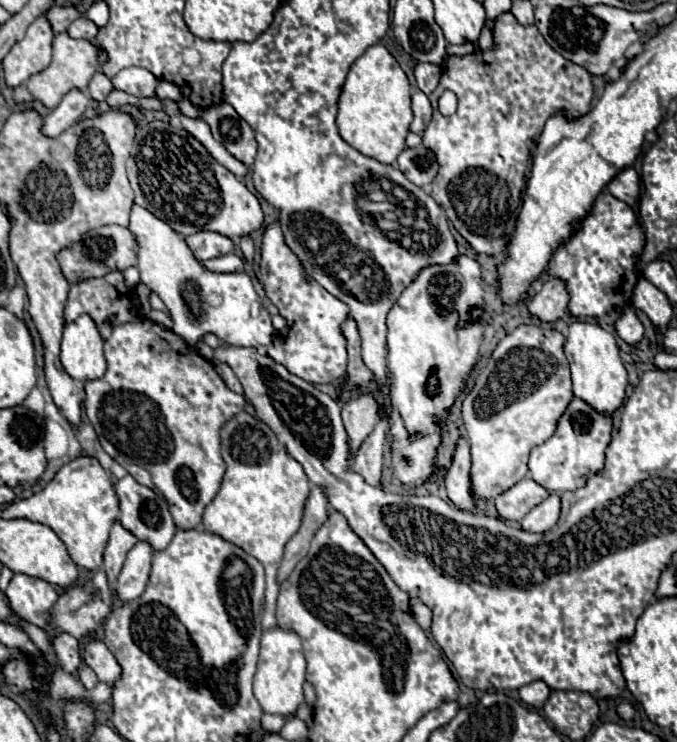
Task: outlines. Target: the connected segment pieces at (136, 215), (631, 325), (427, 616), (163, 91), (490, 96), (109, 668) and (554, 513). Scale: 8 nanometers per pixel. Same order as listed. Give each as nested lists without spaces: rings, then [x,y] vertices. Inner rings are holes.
[[[136,204],[132,206],[128,230],[136,240],[136,266],[140,272],[140,282],[134,292],[144,316],[150,314],[148,298],[150,292],[154,292],[172,314],[172,330],[192,346],[206,332],[214,332],[220,340],[232,346],[268,346],[272,342],[274,326],[270,314],[262,306],[262,300],[258,300],[246,272],[216,274],[206,270],[190,252],[184,236]]]
[[[628,306],[622,316],[616,320],[616,330],[618,336],[626,342],[626,344],[638,344],[644,336],[644,326],[636,316],[636,310],[632,306]]]
[[[412,598],[412,600],[410,600],[410,610],[412,610],[414,620],[420,624],[420,628],[428,632],[428,630],[430,630],[430,620],[432,620],[430,608],[428,608],[424,602],[420,602],[418,598]]]
[[[160,80],[160,82],[158,82],[156,95],[162,99],[171,99],[174,101],[182,100],[180,88],[176,88],[176,84],[172,84],[172,82],[168,82],[168,80]]]
[[[502,12],[494,20],[492,40],[494,46],[490,50],[446,58],[440,82],[430,94],[434,116],[422,134],[422,144],[434,152],[440,164],[436,178],[432,180],[430,196],[444,208],[448,220],[476,252],[500,256],[504,254],[506,236],[514,230],[522,206],[522,190],[526,186],[524,174],[540,128],[544,128],[548,116],[556,112],[564,112],[566,116],[586,114],[592,104],[592,76],[586,68],[572,64],[554,52],[534,24],[522,26],[512,12]],[[444,90],[452,90],[458,96],[458,110],[452,116],[442,116],[438,110],[438,98]]]
[[[90,640],[84,646],[84,662],[96,672],[98,680],[104,684],[114,688],[116,680],[120,680],[120,664],[116,662],[116,658],[112,656],[104,642]]]
[[[550,494],[542,504],[532,508],[520,520],[520,526],[526,532],[538,532],[538,534],[542,534],[542,532],[550,530],[558,522],[558,514],[560,514],[560,498],[556,494]]]

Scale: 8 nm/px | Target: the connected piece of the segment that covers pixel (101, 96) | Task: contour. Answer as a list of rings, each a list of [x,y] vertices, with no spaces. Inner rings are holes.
[[[96,72],[96,74],[92,76],[90,84],[88,84],[88,92],[90,92],[90,96],[92,96],[94,100],[102,102],[102,100],[106,100],[106,96],[108,96],[110,90],[112,90],[112,82],[110,82],[110,78],[106,78],[102,72]]]

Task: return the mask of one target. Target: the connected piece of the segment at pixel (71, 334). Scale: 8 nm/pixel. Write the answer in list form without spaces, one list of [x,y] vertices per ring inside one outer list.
[[[88,314],[64,326],[60,360],[64,370],[76,380],[86,382],[104,376],[106,360],[102,354],[102,336]]]

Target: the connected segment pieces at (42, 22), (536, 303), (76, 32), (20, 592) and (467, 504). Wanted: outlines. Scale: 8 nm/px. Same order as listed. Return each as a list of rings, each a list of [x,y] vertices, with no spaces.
[[[38,16],[26,30],[24,38],[16,42],[2,60],[4,78],[8,86],[26,82],[32,74],[44,70],[52,58],[52,28],[46,16]]]
[[[550,276],[544,282],[542,290],[530,300],[528,310],[544,322],[554,322],[566,314],[568,300],[570,300],[570,294],[566,290],[564,280]]]
[[[78,18],[68,26],[68,34],[72,38],[82,38],[82,40],[90,40],[90,42],[96,38],[96,32],[98,32],[96,24],[86,18]]]
[[[14,574],[6,588],[6,596],[20,618],[38,624],[40,628],[46,626],[46,616],[58,600],[58,592],[52,584],[26,574]]]
[[[458,438],[456,450],[452,456],[452,466],[448,468],[444,476],[446,484],[446,494],[448,498],[460,508],[460,510],[470,510],[474,508],[474,498],[470,490],[470,446],[466,438]]]

